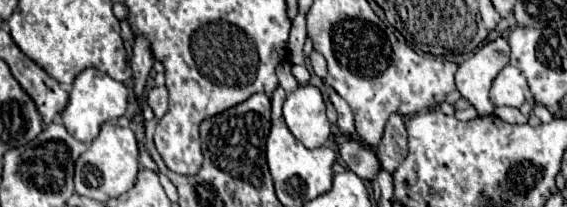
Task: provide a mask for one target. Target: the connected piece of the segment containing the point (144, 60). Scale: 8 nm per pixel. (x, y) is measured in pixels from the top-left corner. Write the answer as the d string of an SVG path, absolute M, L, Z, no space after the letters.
M135 36L135 44L133 44L133 56L129 60L131 70L133 70L133 80L135 80L135 94L137 94L137 102L143 104L143 90L145 90L145 82L147 76L153 68L153 54L151 54L151 46L143 36Z

